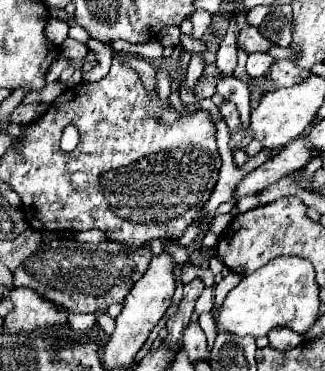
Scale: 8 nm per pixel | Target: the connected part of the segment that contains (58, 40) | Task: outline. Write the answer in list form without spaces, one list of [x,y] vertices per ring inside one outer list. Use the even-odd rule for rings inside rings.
[[[49,18],[49,24],[45,26],[45,36],[49,40],[53,40],[53,44],[63,44],[63,40],[67,38],[67,30],[69,30],[69,24],[63,22],[63,20],[57,20],[57,18]]]

